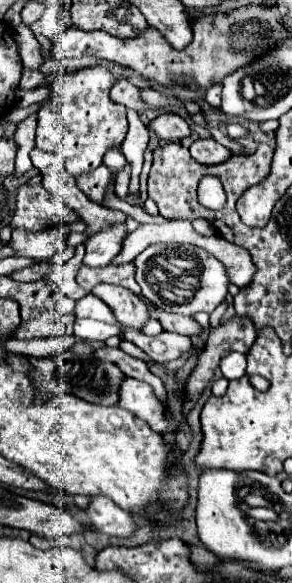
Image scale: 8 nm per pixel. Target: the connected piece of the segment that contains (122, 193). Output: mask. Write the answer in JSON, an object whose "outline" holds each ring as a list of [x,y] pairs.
{"outline":[[[126,165],[126,169],[122,173],[118,173],[118,177],[116,177],[116,197],[126,199],[128,181],[130,181],[130,165]]]}

